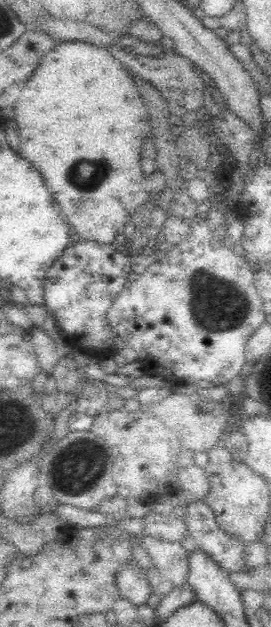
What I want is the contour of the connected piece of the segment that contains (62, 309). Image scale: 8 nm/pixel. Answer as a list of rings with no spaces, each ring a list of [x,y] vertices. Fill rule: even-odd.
[[[77,240],[77,244],[72,242],[47,271],[43,306],[55,317],[57,327],[63,330],[74,352],[87,353],[114,346],[118,334],[110,328],[106,315],[128,284],[127,276],[132,271],[130,257],[131,254],[121,253],[117,245]]]

